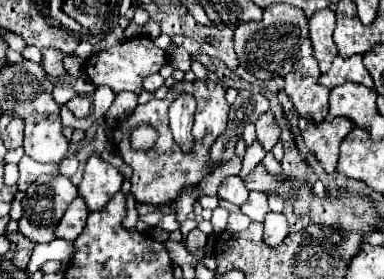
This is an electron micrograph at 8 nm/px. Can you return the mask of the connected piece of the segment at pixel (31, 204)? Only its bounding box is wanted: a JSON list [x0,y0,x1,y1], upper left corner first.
[19,175,77,243]

